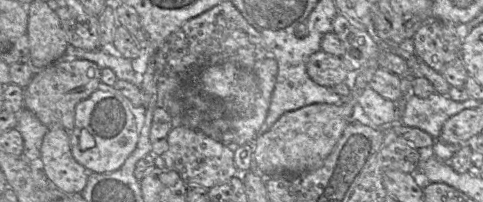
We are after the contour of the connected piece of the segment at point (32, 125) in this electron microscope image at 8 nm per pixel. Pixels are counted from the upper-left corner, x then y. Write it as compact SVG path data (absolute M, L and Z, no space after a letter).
M22 108L18 113L17 129L24 140L23 157L31 163L39 163L40 148L49 128L30 110Z

